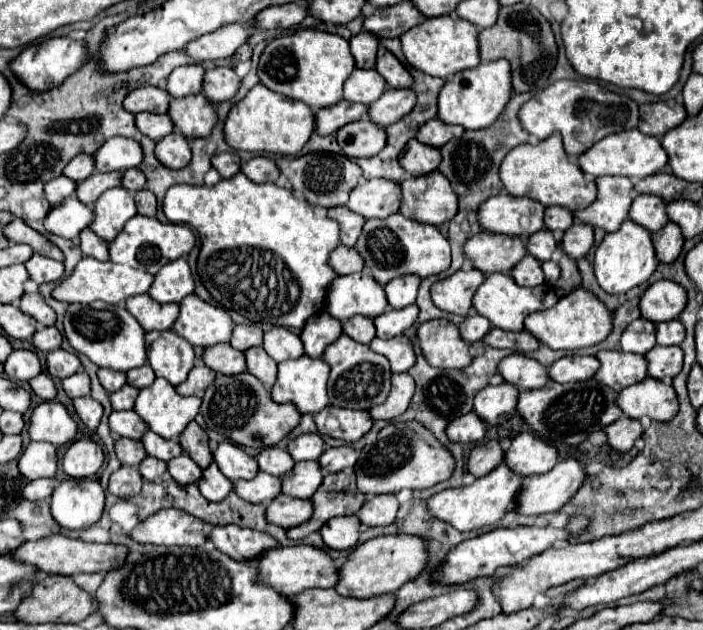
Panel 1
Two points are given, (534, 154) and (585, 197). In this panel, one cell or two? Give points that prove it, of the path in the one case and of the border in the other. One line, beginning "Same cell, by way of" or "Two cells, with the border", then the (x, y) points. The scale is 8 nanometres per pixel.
Same cell, by way of (561, 181)

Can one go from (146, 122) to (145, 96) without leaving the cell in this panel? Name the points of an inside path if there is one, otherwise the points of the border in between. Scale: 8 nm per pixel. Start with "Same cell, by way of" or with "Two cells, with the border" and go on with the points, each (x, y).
Two cells, with the border (135, 114), (141, 113), (142, 111), (159, 114), (167, 113)

